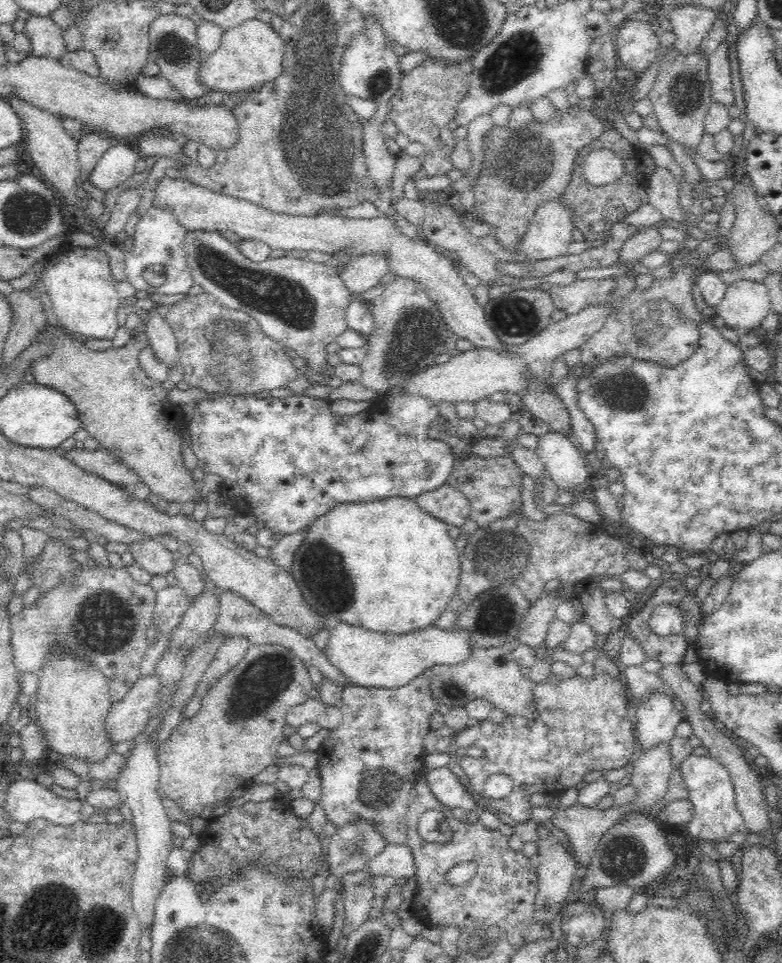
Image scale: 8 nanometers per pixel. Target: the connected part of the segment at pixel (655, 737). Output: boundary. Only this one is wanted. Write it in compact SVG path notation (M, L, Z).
M664 688L648 690L642 696L636 696L636 736L638 746L644 750L660 744L670 742L676 736L676 724L684 718L674 708L674 694Z

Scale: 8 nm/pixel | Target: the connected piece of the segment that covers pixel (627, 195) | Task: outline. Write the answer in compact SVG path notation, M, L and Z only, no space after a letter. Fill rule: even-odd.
M616 128L612 130L602 130L600 136L590 142L586 148L584 148L584 154L590 154L594 150L612 150L616 152L622 162L624 162L624 174L610 182L610 184L602 184L602 186L594 186L590 184L584 174L582 174L582 168L584 168L584 160L576 160L576 168L572 172L572 180L564 192L564 196L572 202L572 206L576 208L576 228L580 228L586 236L586 240L610 240L610 228L612 228L612 222L624 218L624 216L630 216L636 208L640 208L644 202L650 202L648 198L648 192L646 192L646 178L640 174L640 166L642 166L642 156L644 152L634 148L626 138L620 136L620 132L616 132Z

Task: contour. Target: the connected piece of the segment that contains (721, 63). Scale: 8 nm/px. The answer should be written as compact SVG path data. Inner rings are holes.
M722 42L712 56L708 56L708 94L712 104L720 104L724 108L734 106L734 92L732 92L732 70L728 62L728 44Z

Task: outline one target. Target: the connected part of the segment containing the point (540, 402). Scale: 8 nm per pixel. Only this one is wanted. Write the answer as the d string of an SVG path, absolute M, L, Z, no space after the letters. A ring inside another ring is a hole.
M554 386L548 388L548 392L532 392L524 398L526 410L540 422L550 424L552 432L564 432L566 436L572 436L572 424L568 418L566 408L562 406L560 398L554 392Z

